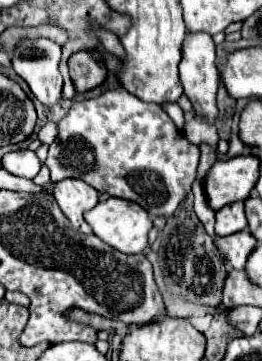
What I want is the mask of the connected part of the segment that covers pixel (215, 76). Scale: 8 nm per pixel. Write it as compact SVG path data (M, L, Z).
M187 33L183 41L183 57L179 63L179 77L185 89L185 95L191 99L193 109L197 115L205 117L207 121L215 121L217 117L217 105L215 105L215 95L219 87L219 71L215 65L215 43L213 37L207 33Z

